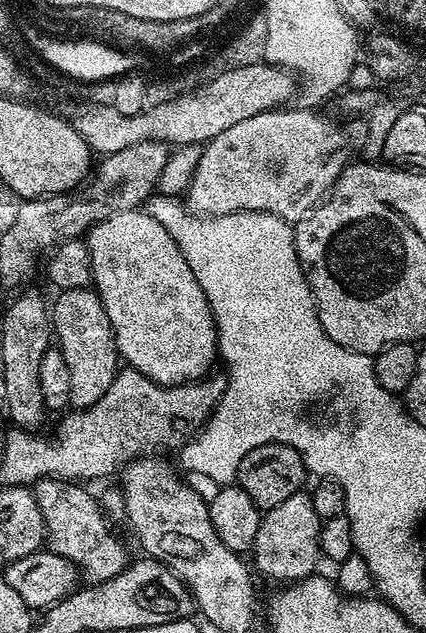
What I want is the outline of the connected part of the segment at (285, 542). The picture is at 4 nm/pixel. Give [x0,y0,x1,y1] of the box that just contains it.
[253,491,322,583]

